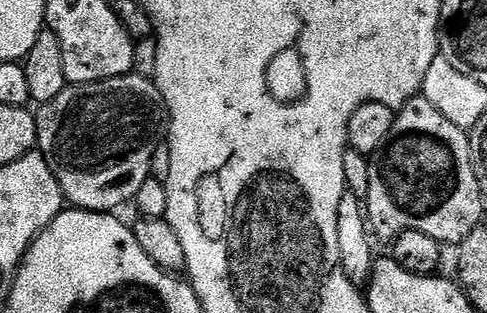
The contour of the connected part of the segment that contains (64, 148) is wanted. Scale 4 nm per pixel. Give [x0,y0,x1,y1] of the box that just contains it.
[37,74,169,214]

